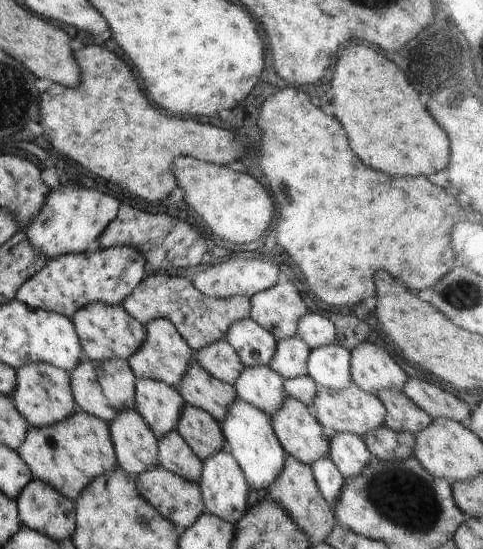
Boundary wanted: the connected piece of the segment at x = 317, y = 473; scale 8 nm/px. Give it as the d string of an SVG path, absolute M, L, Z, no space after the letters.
M321 457L317 459L313 465L310 466L312 469L315 483L323 495L323 499L332 507L337 505L339 497L341 497L341 491L343 491L343 485L345 480L343 475L339 473L339 469L335 467L335 463L329 457Z

